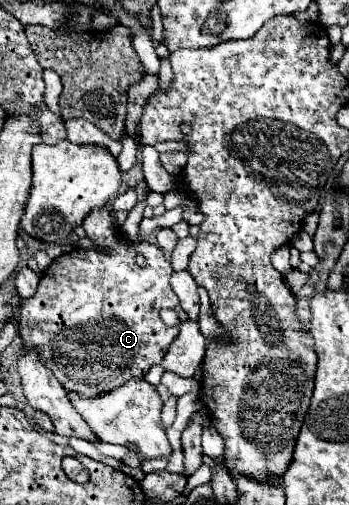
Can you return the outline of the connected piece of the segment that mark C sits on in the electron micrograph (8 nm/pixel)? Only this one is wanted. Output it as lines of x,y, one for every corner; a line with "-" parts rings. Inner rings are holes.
108,207
90,211
82,227
86,231
86,237
90,237
106,251
100,253
96,249
76,249
56,257
42,273
36,293
30,299
22,301
20,337
24,343
40,349
42,361
52,369
62,387
72,389
84,397
96,397
120,387
132,377
144,377
152,365
162,361
172,339
178,335
178,325
166,325
160,319
160,309
174,309
180,321
186,321
188,315
182,311
178,295
174,295
170,287
172,265
160,247
152,243
148,243
148,247
138,247
136,243
128,245
122,241
120,237
124,235
114,225
-
138,255
146,259
144,267
136,263

